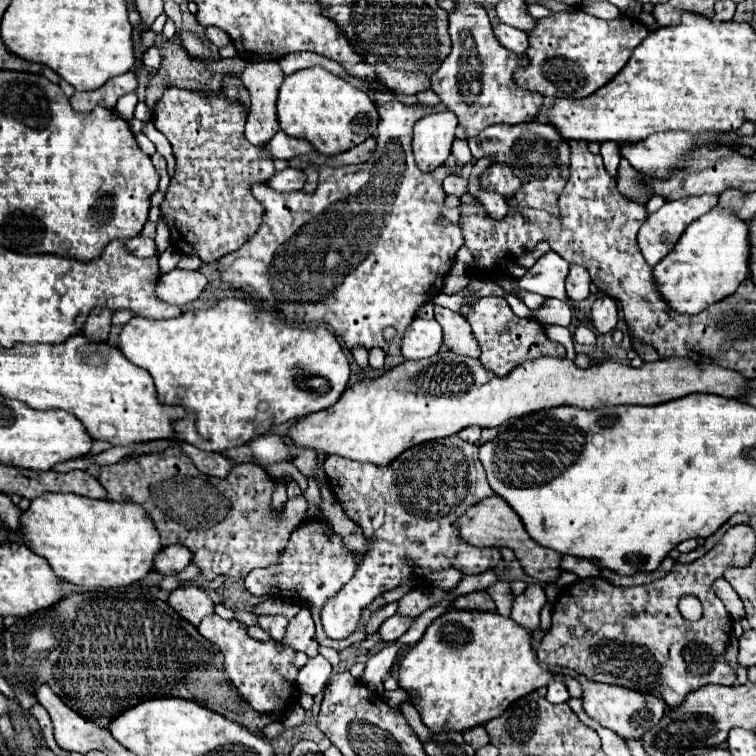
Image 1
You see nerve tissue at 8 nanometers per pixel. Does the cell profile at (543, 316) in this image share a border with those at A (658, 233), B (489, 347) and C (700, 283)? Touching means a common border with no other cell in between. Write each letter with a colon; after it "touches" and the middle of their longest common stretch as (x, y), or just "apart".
A: apart
B: touches (538, 320)
C: apart

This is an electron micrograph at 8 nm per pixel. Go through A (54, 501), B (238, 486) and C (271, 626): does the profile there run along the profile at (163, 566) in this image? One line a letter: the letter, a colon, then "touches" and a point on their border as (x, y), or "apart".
A: touches (155, 557)
B: touches (185, 546)
C: apart

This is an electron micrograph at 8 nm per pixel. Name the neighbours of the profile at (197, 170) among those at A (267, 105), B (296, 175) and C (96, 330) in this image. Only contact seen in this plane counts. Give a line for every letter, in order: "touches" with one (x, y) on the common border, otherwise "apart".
A: touches (245, 135)
B: touches (270, 177)
C: apart

